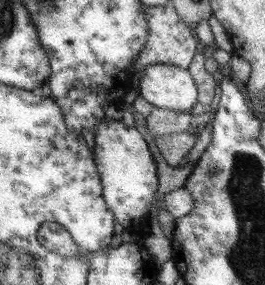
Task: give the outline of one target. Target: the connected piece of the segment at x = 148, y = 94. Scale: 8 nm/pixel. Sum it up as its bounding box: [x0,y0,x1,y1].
[135,64,199,112]

